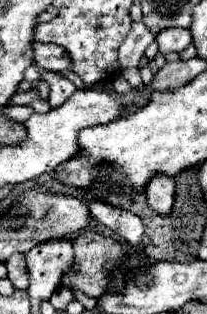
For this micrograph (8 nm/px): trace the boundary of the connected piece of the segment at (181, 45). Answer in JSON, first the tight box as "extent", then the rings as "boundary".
{"extent":[157,29,191,53],"boundary":[[[165,29],[157,35],[157,43],[159,43],[159,51],[161,53],[169,53],[169,51],[183,51],[185,47],[189,47],[191,41],[191,31],[189,29]]]}

